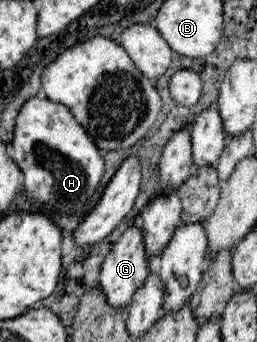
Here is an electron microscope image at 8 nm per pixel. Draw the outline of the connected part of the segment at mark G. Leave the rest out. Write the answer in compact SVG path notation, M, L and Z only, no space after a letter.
M139 224L127 228L121 238L112 246L111 252L105 255L100 269L99 290L106 297L106 302L118 308L126 308L133 300L137 290L143 286L149 273L150 258L145 253L143 233Z

